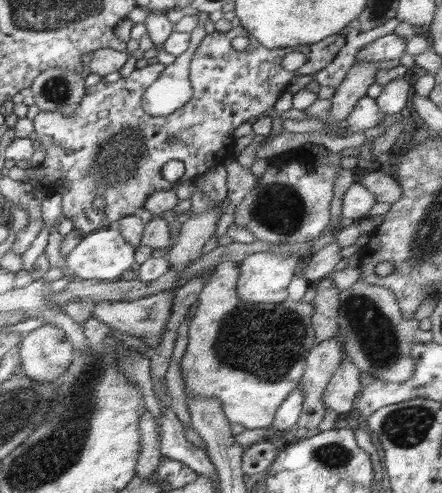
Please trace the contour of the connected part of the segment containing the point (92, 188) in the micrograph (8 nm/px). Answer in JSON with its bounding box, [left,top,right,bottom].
[32,25,344,238]

